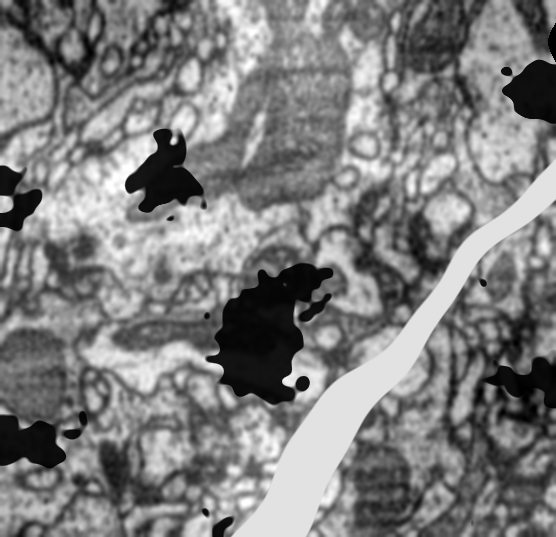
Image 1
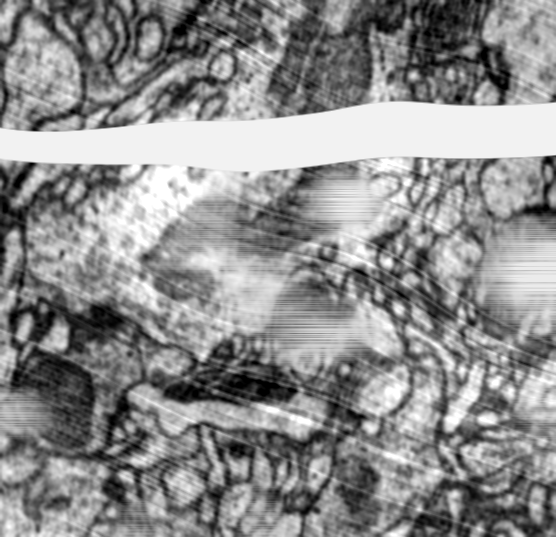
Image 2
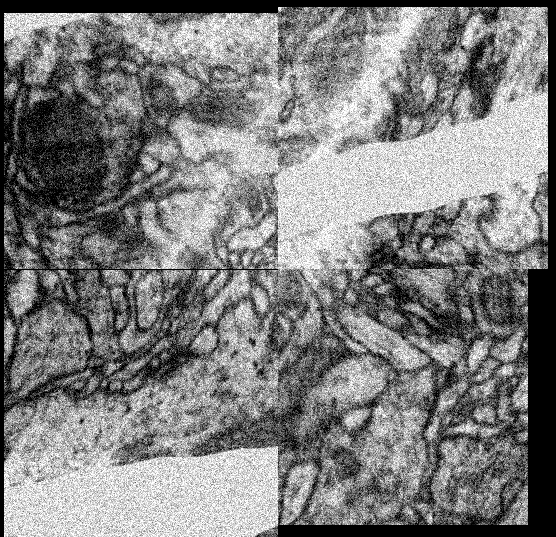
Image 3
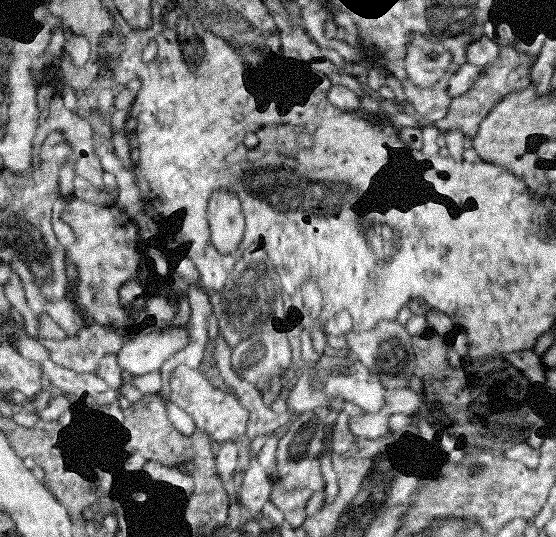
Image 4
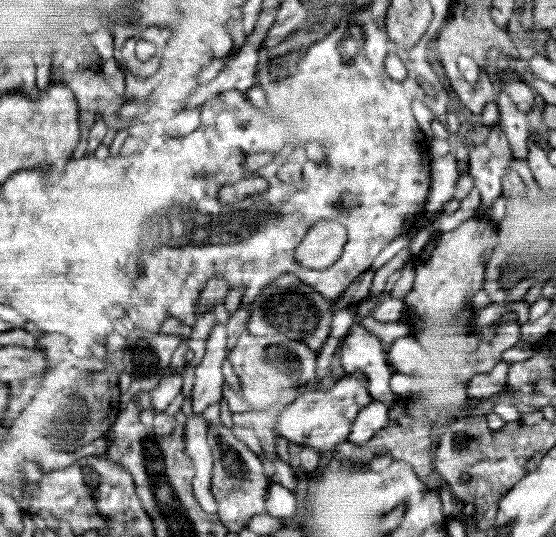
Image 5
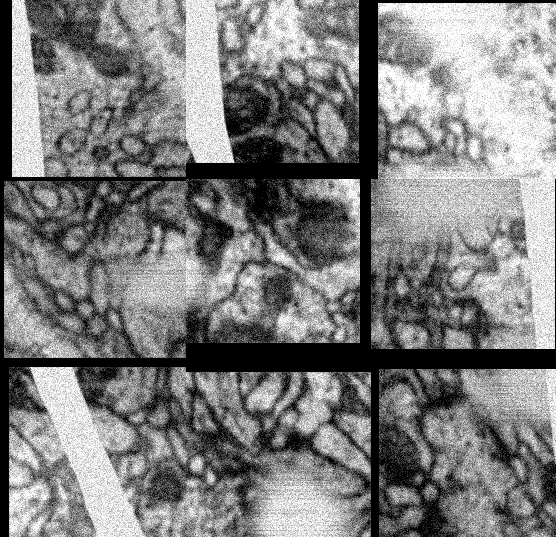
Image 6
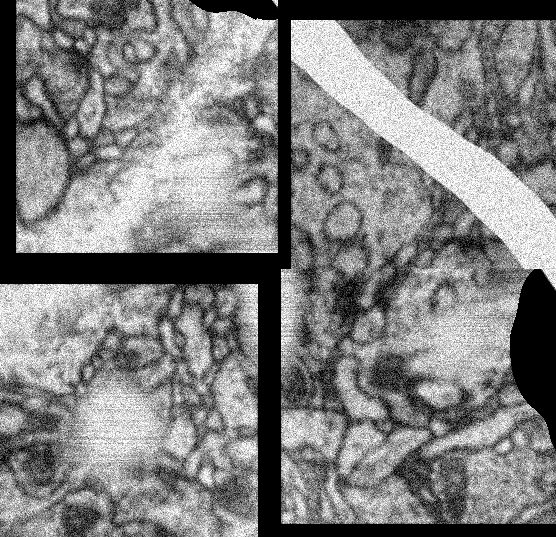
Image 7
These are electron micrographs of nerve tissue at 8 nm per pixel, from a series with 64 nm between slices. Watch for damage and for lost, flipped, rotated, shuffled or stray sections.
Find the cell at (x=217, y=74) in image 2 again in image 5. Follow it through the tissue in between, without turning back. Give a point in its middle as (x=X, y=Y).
(x=186, y=121)

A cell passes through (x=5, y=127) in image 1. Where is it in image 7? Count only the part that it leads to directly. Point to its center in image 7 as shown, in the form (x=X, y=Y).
(x=31, y=164)

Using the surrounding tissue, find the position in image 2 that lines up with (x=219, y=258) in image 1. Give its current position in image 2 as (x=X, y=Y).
(x=249, y=311)

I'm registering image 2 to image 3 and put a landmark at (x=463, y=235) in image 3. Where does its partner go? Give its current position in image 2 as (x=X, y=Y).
(x=469, y=199)

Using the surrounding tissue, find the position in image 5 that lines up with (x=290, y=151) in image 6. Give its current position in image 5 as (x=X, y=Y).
(x=254, y=358)

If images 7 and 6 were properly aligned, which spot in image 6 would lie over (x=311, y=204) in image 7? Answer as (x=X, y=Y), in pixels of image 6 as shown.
(x=83, y=162)

